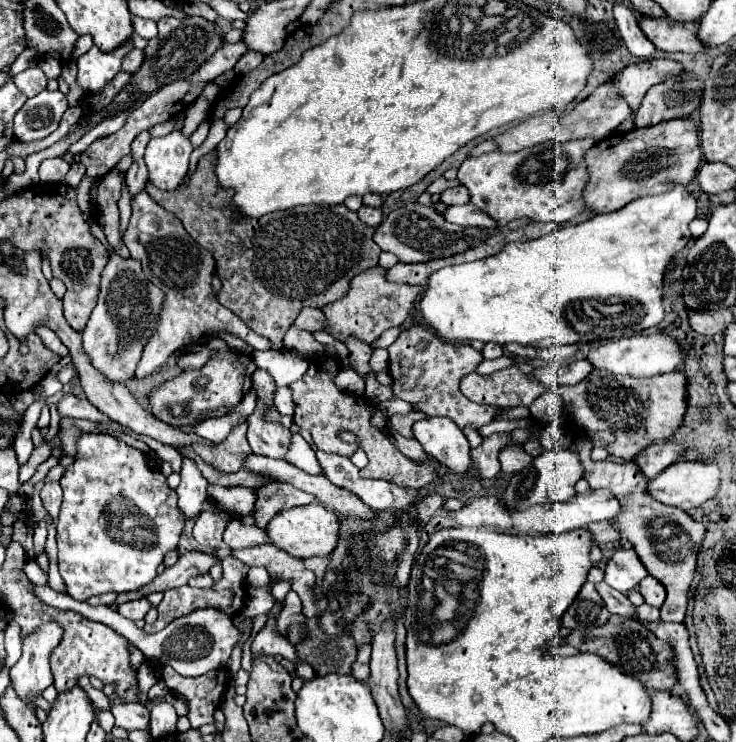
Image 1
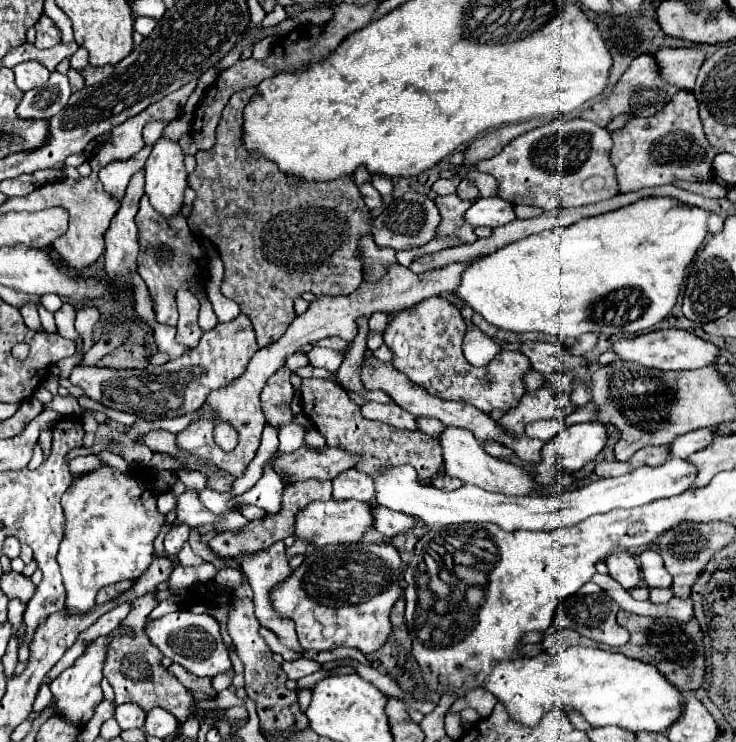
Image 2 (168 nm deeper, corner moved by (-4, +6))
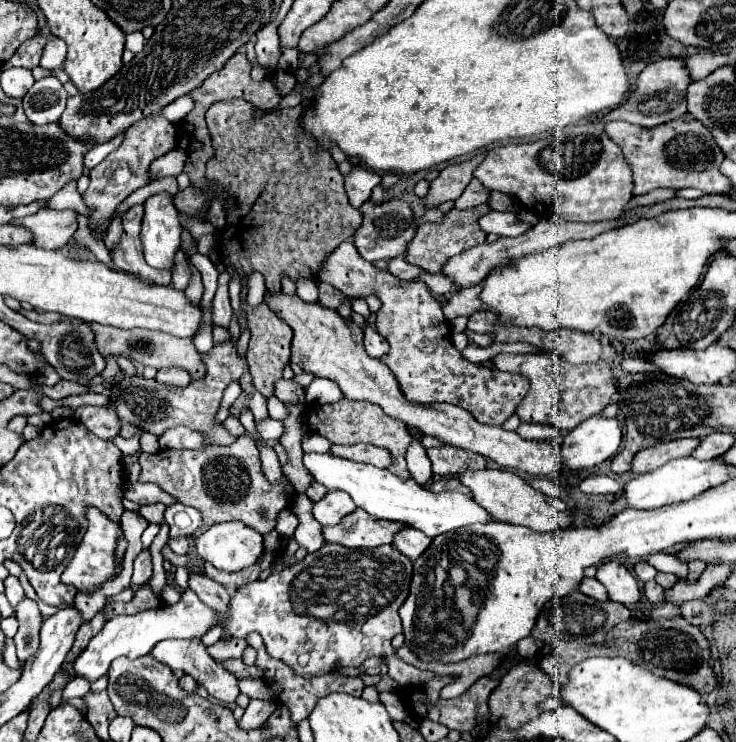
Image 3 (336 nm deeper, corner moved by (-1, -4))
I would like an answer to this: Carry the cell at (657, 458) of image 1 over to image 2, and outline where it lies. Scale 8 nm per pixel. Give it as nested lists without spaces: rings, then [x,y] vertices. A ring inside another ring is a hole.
[[[702,428],[702,430],[694,430],[690,434],[682,434],[678,436],[668,448],[670,448],[670,458],[688,458],[690,454],[698,452],[700,448],[706,448],[718,434],[710,428]]]

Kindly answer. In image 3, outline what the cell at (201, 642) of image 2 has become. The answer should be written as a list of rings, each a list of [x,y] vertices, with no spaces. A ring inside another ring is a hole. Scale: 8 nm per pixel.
[[[193,638],[193,640],[163,640],[159,642],[155,648],[153,648],[153,656],[167,664],[169,668],[183,668],[189,676],[195,678],[197,684],[201,684],[211,698],[219,700],[221,704],[233,704],[235,698],[239,696],[239,688],[237,688],[237,678],[227,672],[221,664],[217,664],[205,650],[205,644],[199,640],[199,638]]]

